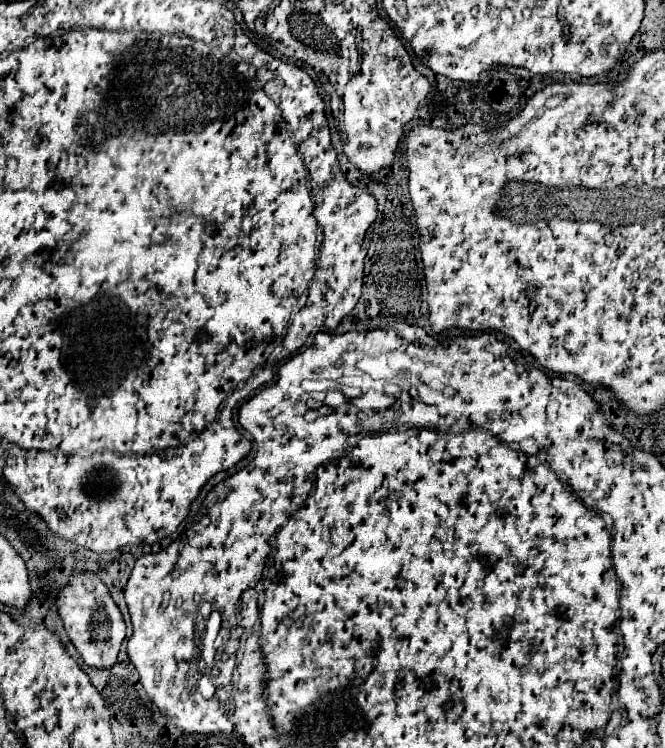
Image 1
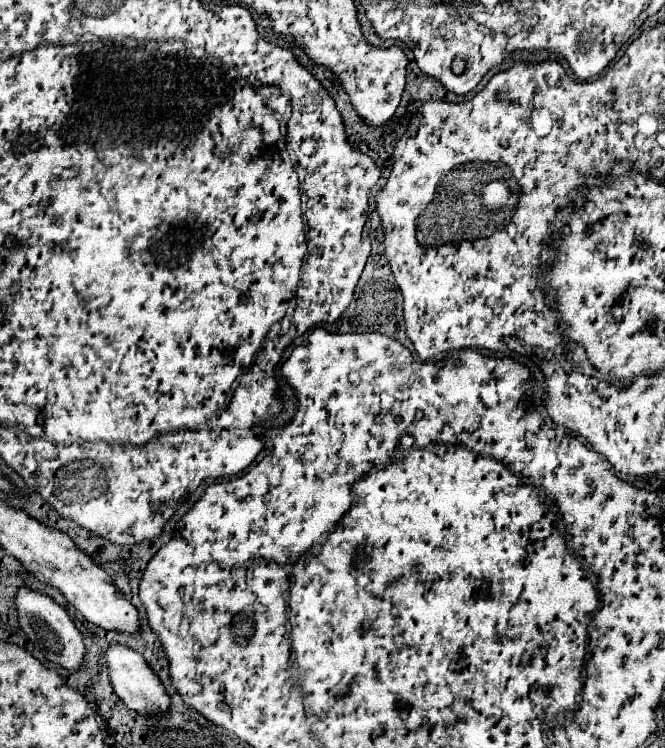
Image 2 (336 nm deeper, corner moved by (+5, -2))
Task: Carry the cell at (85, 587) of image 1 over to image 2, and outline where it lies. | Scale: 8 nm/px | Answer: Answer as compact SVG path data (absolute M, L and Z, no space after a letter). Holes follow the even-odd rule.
M109 643L107 651L105 651L105 661L107 661L107 669L109 669L109 679L111 679L111 687L113 691L123 699L123 703L137 711L137 713L159 713L159 711L167 711L169 707L169 697L159 681L159 677L151 671L151 667L147 665L147 661L143 659L143 655L139 655L137 651L129 649L123 643Z

